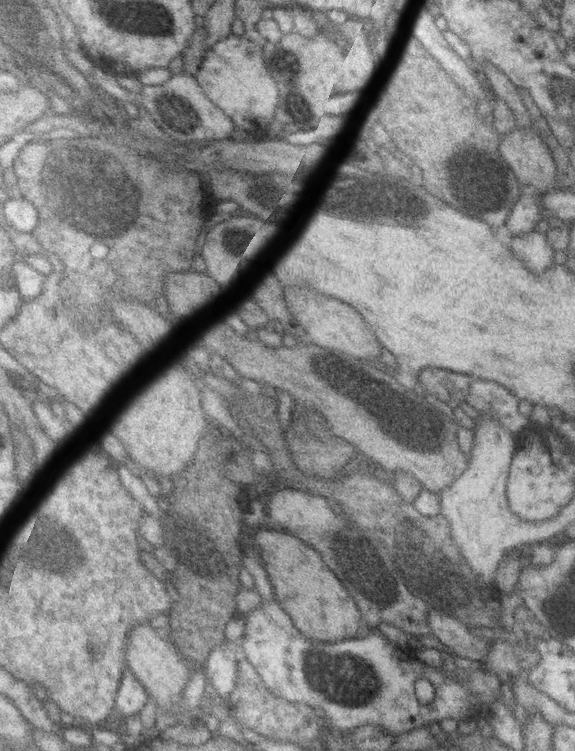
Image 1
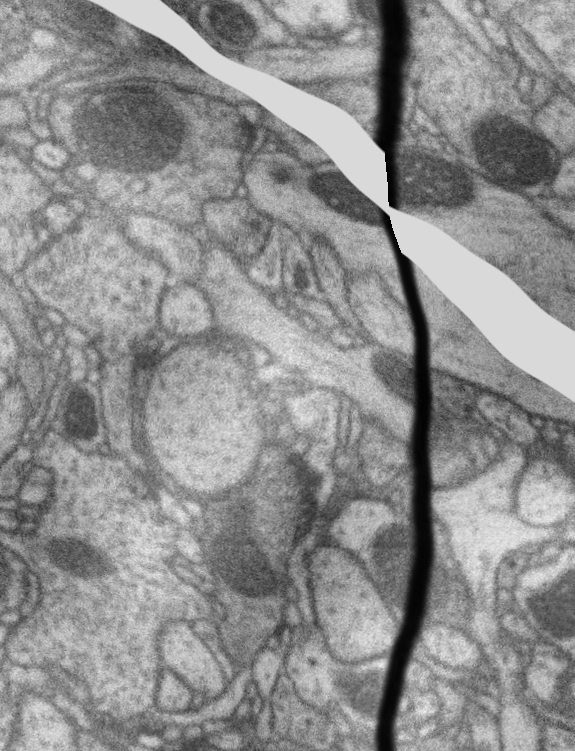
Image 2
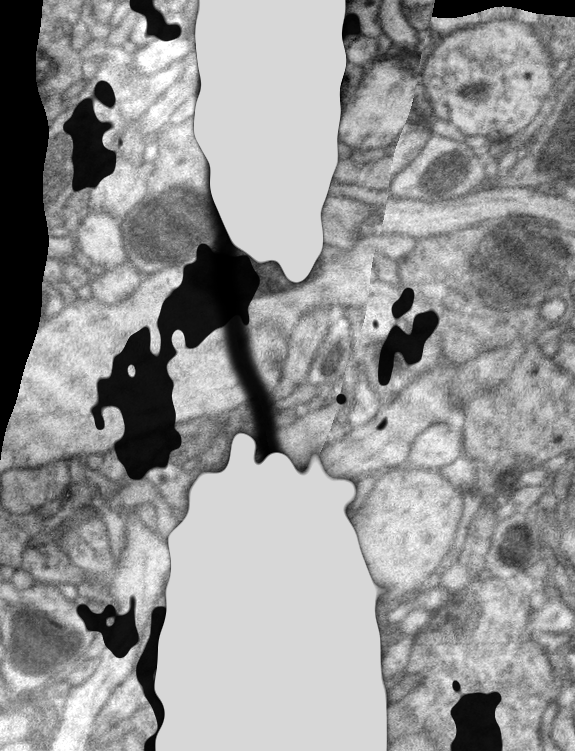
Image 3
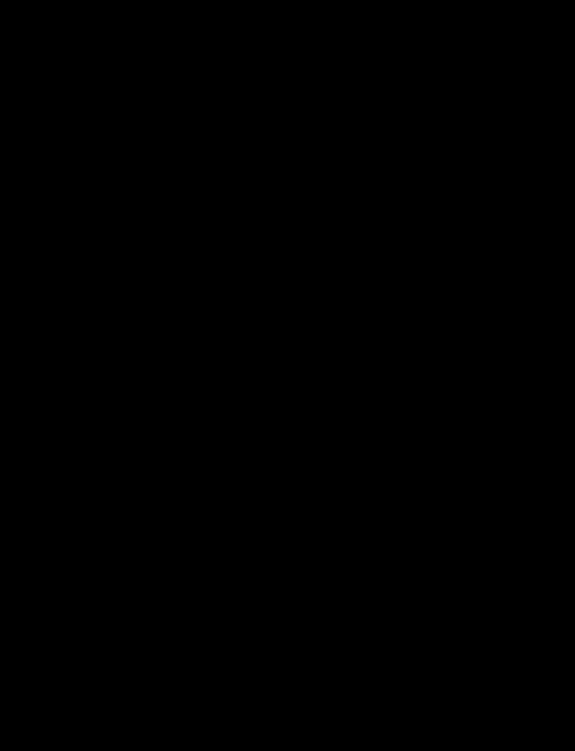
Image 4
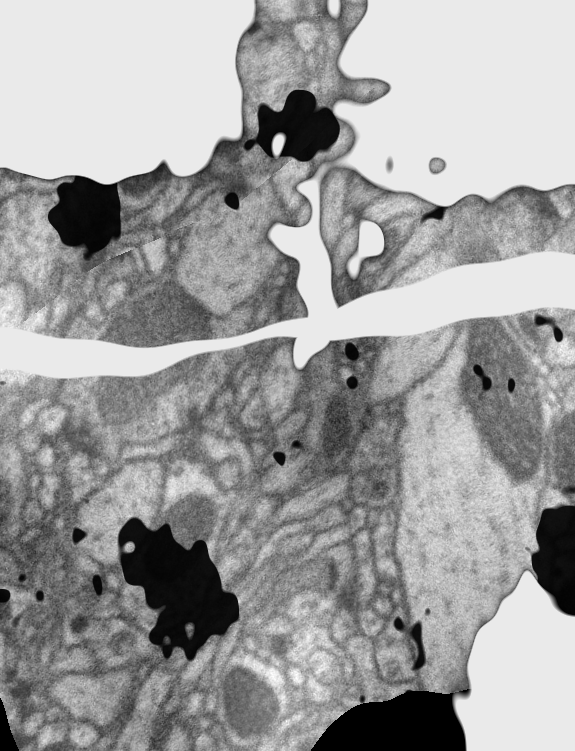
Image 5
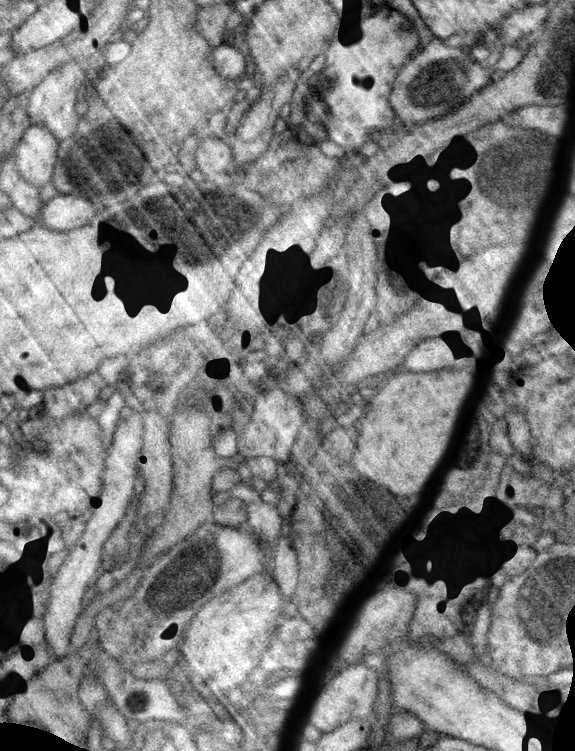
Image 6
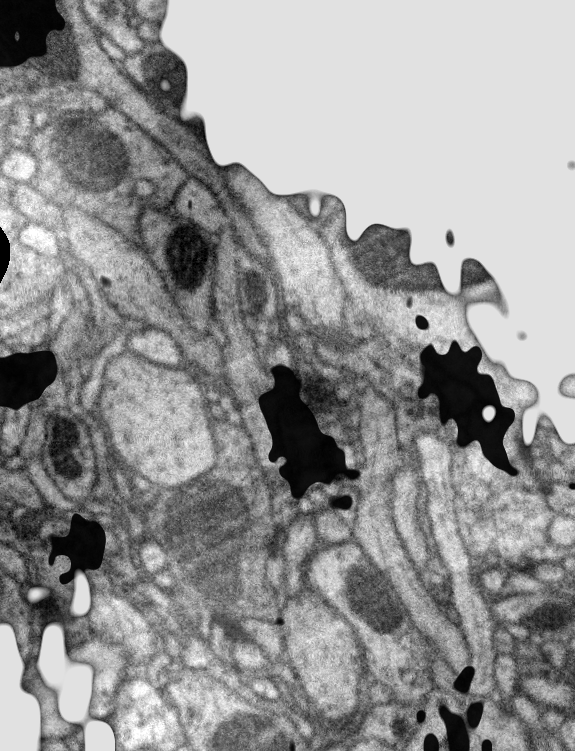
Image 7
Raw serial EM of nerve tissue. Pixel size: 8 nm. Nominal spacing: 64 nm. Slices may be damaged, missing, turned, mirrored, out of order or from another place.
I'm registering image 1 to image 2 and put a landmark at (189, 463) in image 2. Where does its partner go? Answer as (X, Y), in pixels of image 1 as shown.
(141, 433)

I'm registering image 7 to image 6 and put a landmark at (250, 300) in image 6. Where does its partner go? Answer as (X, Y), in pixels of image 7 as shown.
(328, 315)

